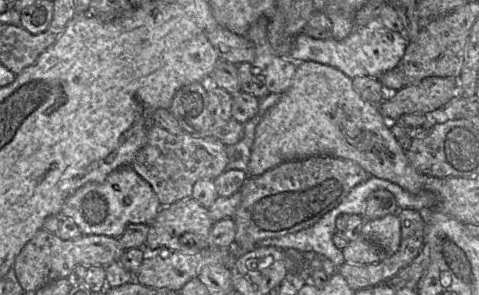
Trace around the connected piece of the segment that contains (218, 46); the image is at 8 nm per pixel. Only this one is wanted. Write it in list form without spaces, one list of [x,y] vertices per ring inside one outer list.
[[[216,27],[208,33],[208,39],[222,60],[238,65],[242,62],[252,64],[255,59],[255,47],[246,36]]]

